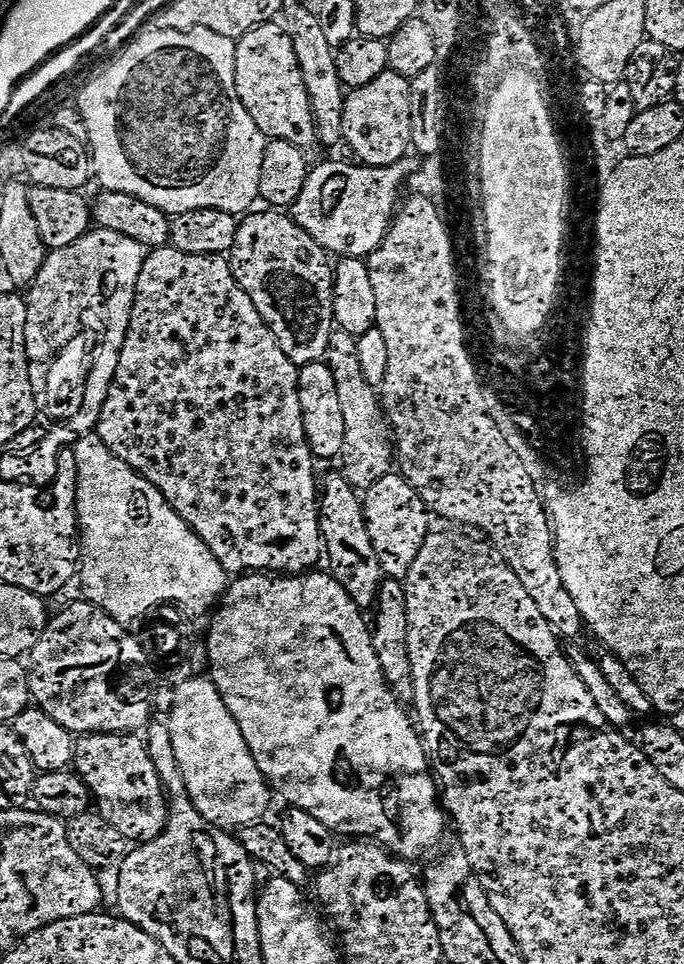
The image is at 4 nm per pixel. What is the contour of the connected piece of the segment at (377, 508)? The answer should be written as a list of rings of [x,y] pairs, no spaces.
[[[391,472],[374,481],[361,499],[360,530],[368,544],[359,554],[367,570],[368,588],[381,587],[384,580],[402,582],[409,573],[418,549],[424,544],[426,531],[422,526],[421,501],[407,480],[397,472]]]

